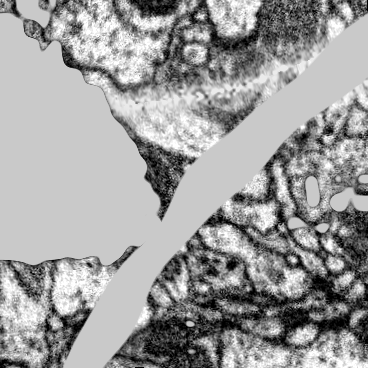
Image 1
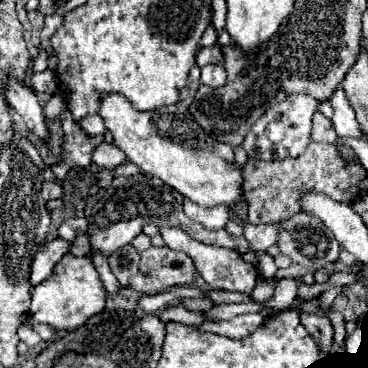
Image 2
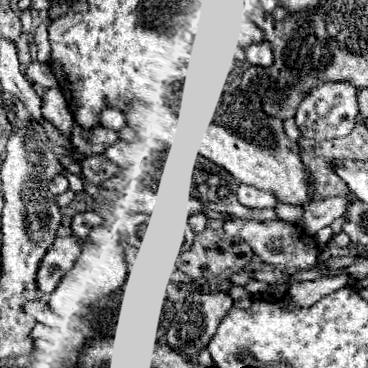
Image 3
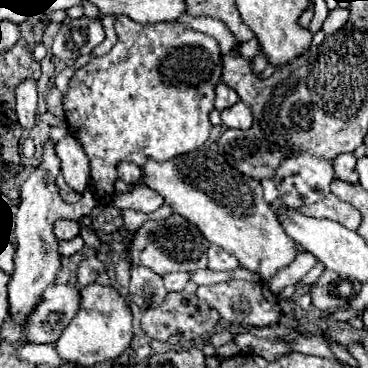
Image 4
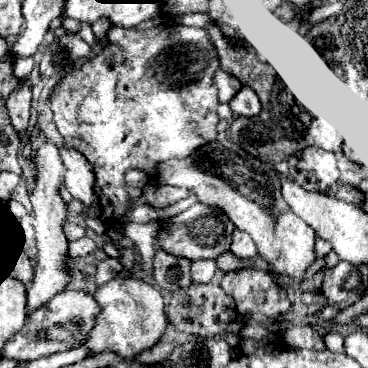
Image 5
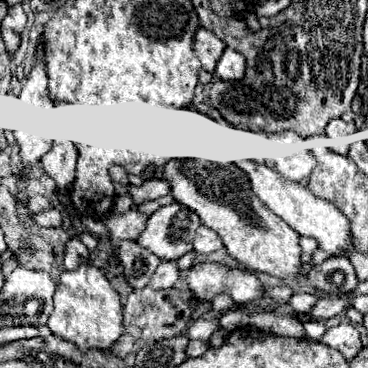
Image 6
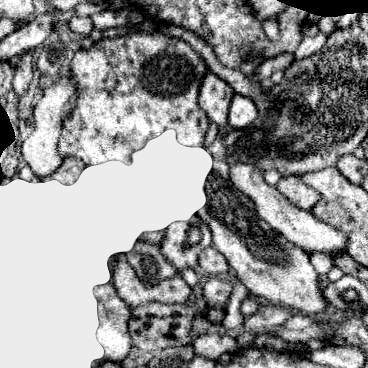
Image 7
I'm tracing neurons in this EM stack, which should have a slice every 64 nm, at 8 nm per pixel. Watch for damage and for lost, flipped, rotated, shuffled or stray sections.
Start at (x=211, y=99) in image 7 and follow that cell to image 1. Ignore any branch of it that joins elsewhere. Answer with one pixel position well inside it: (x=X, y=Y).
(x=199, y=33)

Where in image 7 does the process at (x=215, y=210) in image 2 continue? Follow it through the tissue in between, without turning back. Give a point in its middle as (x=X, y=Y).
(x=215, y=264)

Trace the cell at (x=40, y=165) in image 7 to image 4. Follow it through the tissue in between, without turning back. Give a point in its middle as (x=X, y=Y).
(x=38, y=261)

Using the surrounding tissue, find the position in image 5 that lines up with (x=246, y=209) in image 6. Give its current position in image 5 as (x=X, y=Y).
(x=276, y=213)

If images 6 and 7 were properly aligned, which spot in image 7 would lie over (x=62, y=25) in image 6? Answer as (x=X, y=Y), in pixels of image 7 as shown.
(x=71, y=83)

